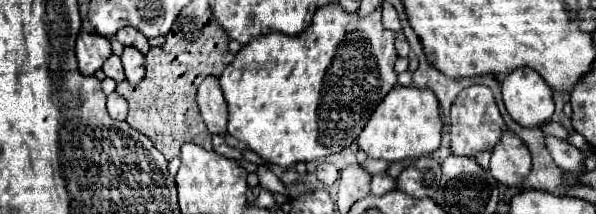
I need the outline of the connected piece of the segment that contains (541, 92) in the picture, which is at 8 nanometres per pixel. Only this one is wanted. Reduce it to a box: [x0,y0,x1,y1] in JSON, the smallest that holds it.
[502,68,554,126]

